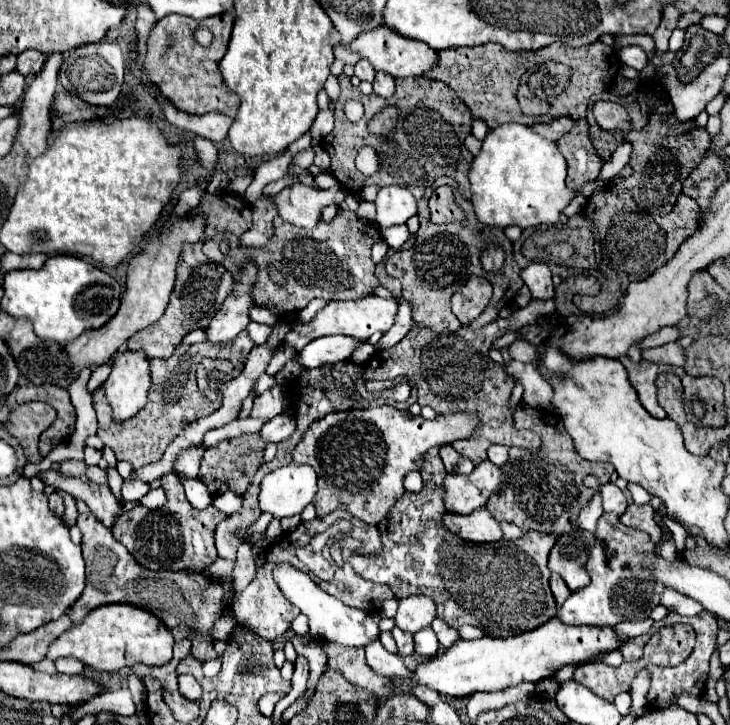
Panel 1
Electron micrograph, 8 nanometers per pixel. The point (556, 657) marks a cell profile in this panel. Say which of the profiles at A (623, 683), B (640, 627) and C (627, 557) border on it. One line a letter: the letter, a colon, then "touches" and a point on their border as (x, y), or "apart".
A: touches (584, 664)
B: touches (619, 634)
C: touches (583, 624)

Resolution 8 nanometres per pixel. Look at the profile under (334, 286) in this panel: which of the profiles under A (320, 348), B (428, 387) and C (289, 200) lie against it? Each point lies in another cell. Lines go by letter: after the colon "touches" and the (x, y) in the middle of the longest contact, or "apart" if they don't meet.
A: apart
B: apart
C: touches (296, 225)

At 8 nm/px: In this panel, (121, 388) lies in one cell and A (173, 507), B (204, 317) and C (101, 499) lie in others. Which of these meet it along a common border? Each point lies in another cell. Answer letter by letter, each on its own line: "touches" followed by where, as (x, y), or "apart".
A: apart
B: touches (139, 349)
C: apart

